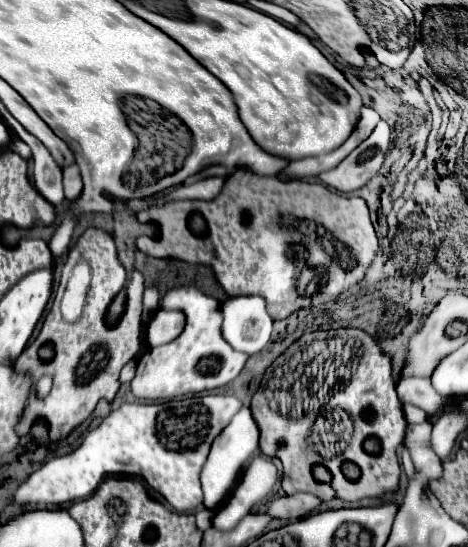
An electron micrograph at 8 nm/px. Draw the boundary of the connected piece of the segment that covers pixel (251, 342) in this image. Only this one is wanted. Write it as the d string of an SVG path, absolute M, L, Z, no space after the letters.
M261 296L229 297L222 303L222 336L235 350L249 356L263 350L271 336L271 316Z

